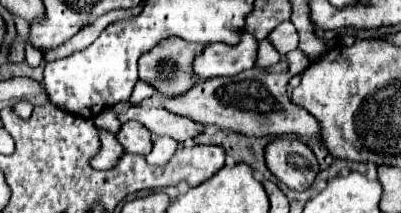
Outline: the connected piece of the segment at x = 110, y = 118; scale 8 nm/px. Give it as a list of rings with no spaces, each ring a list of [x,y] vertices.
[[[110,108],[94,118],[94,126],[96,126],[98,130],[106,130],[106,132],[110,132],[110,134],[114,134],[114,136],[120,132],[120,128],[116,128],[116,114],[114,114],[114,110],[110,110]]]

